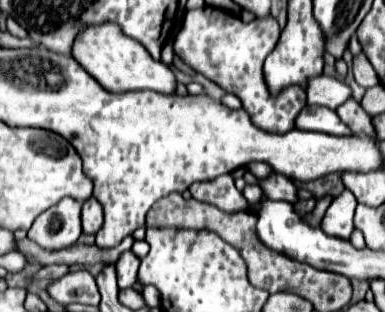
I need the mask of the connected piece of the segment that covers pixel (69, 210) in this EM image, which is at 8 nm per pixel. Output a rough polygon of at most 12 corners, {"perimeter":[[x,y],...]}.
{"perimeter":[[63,198],[27,238],[59,250],[81,236],[81,202]]}

